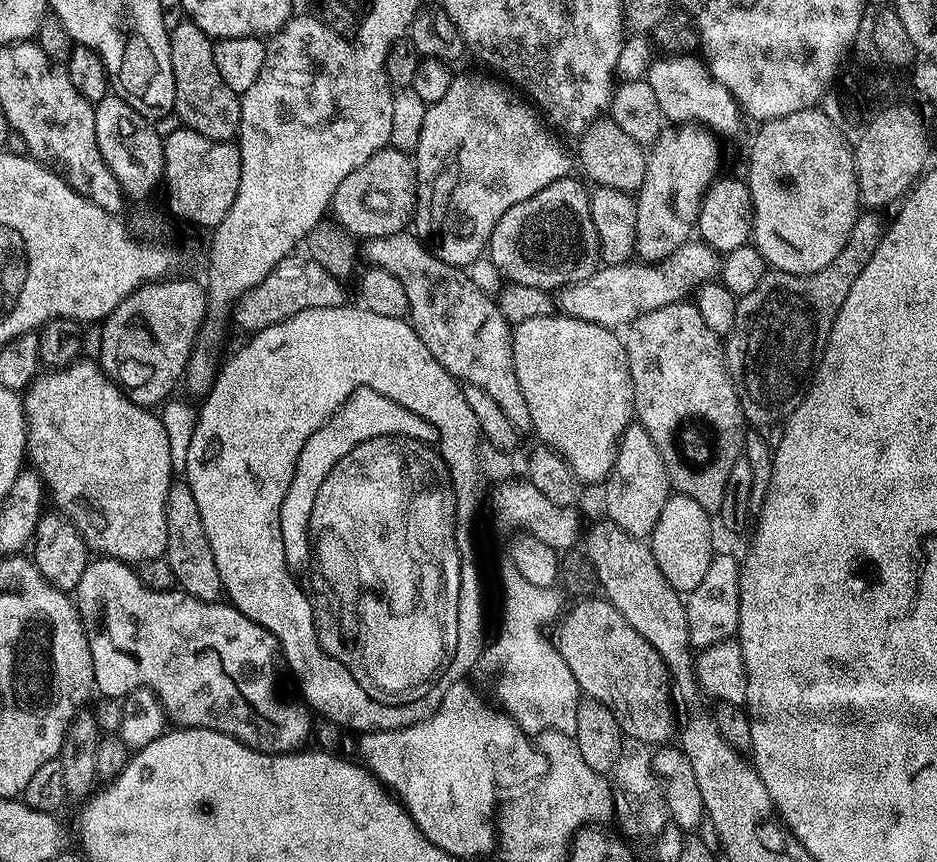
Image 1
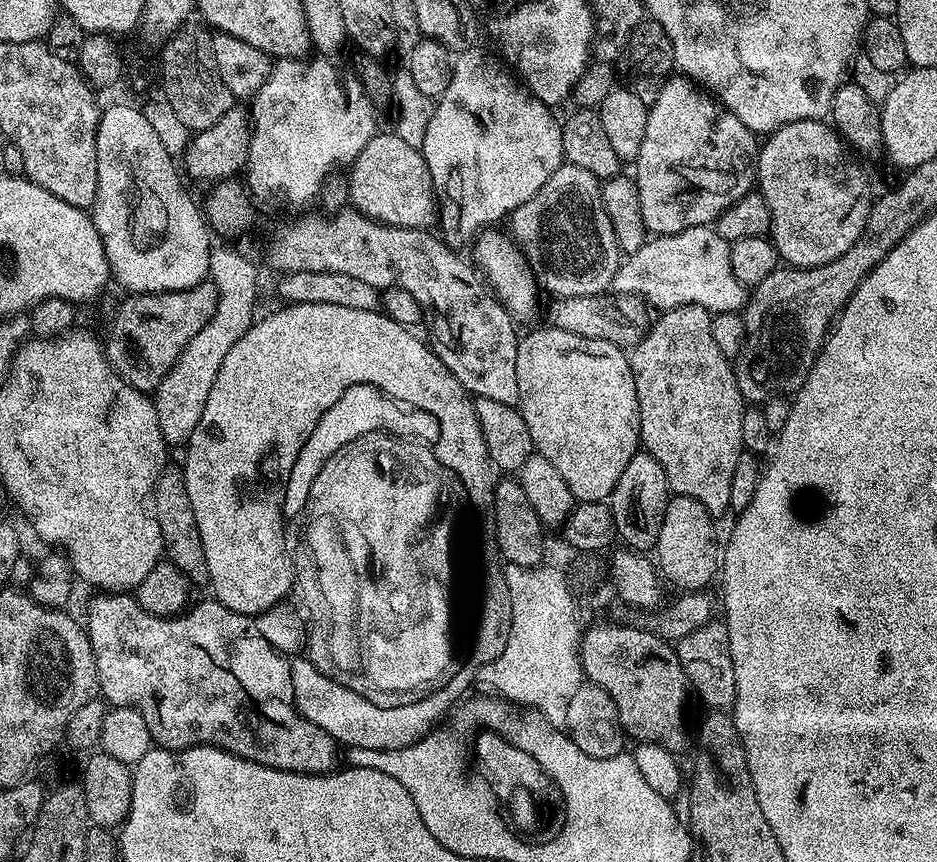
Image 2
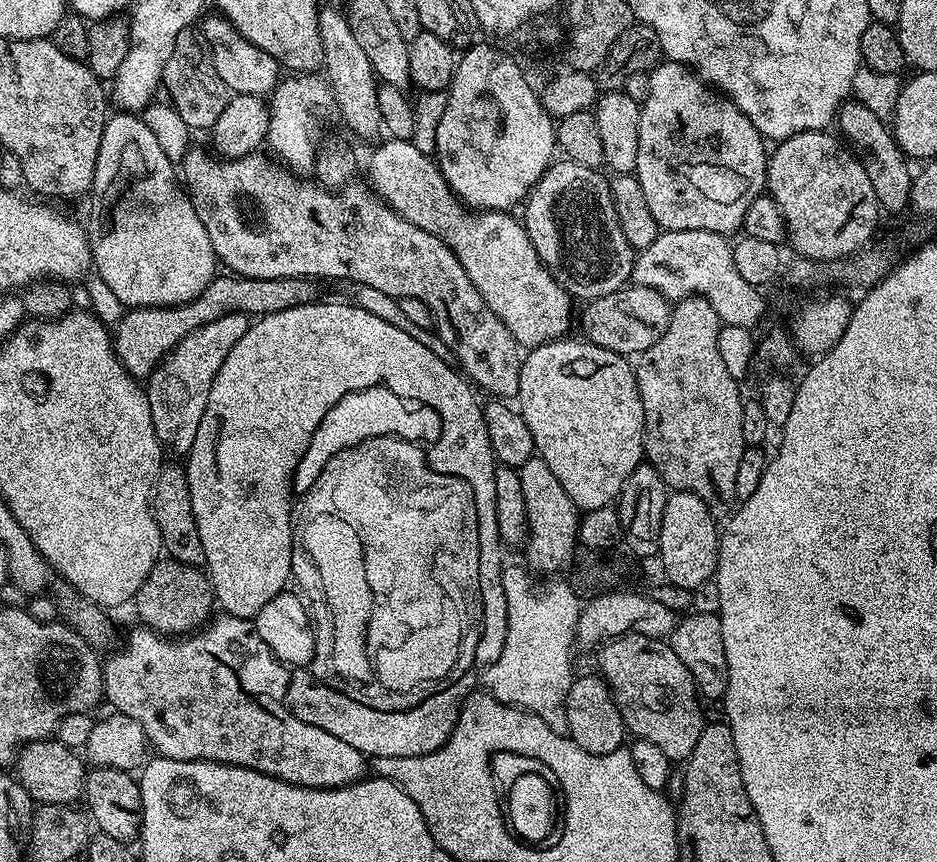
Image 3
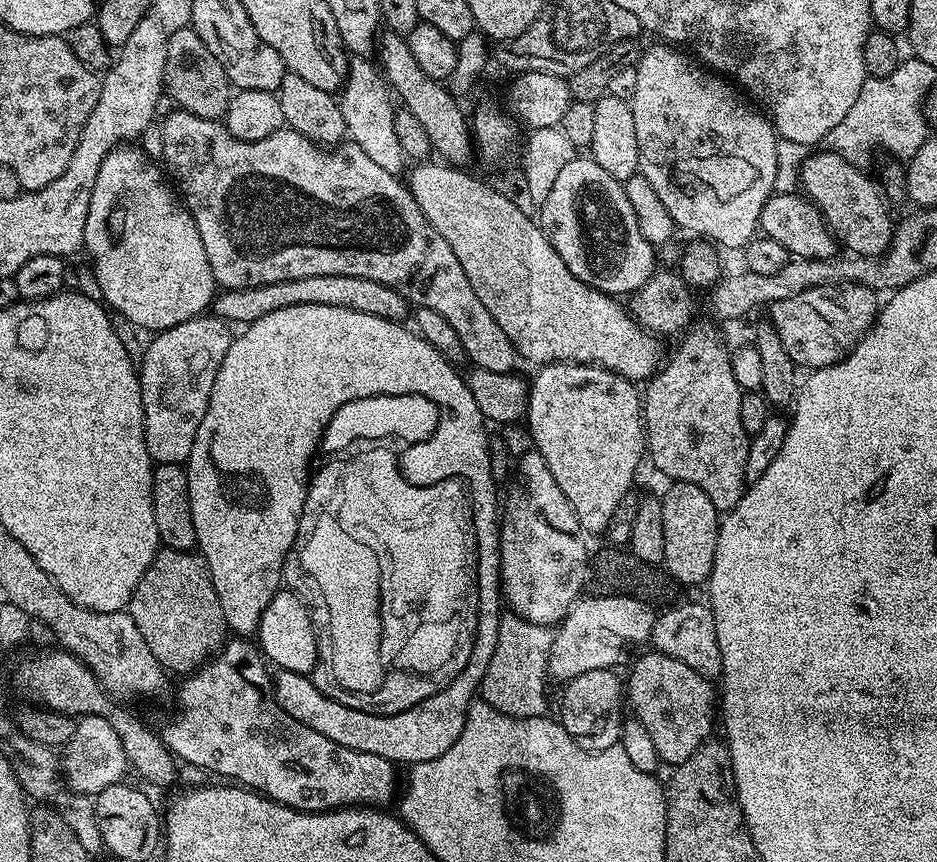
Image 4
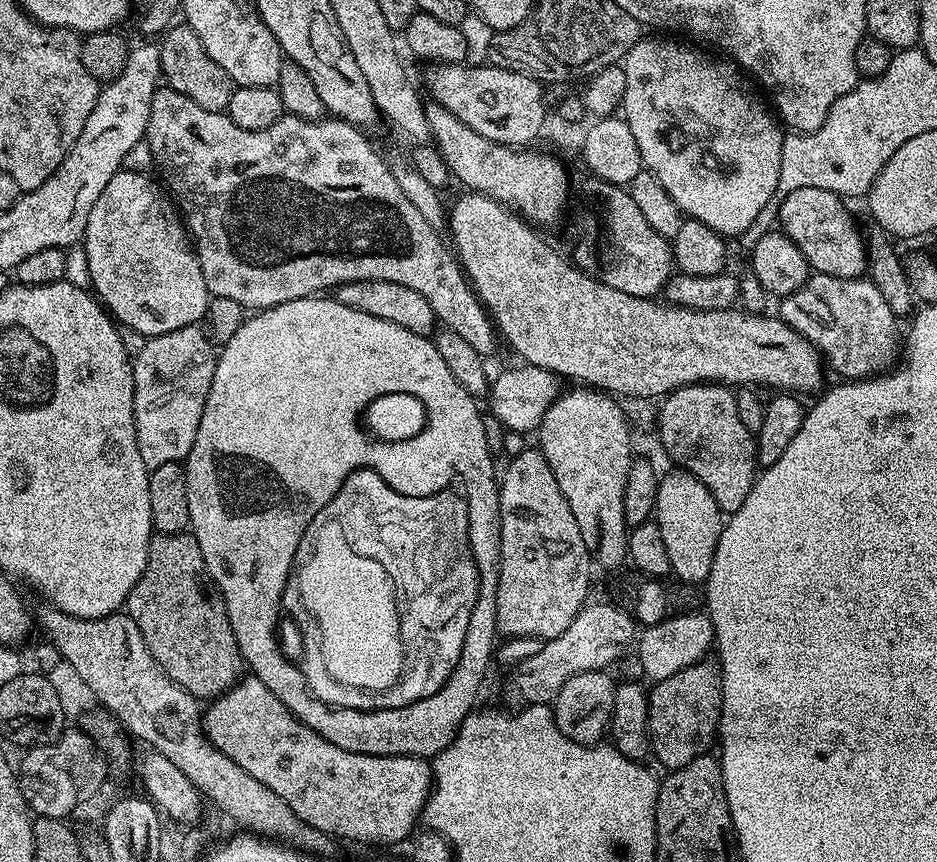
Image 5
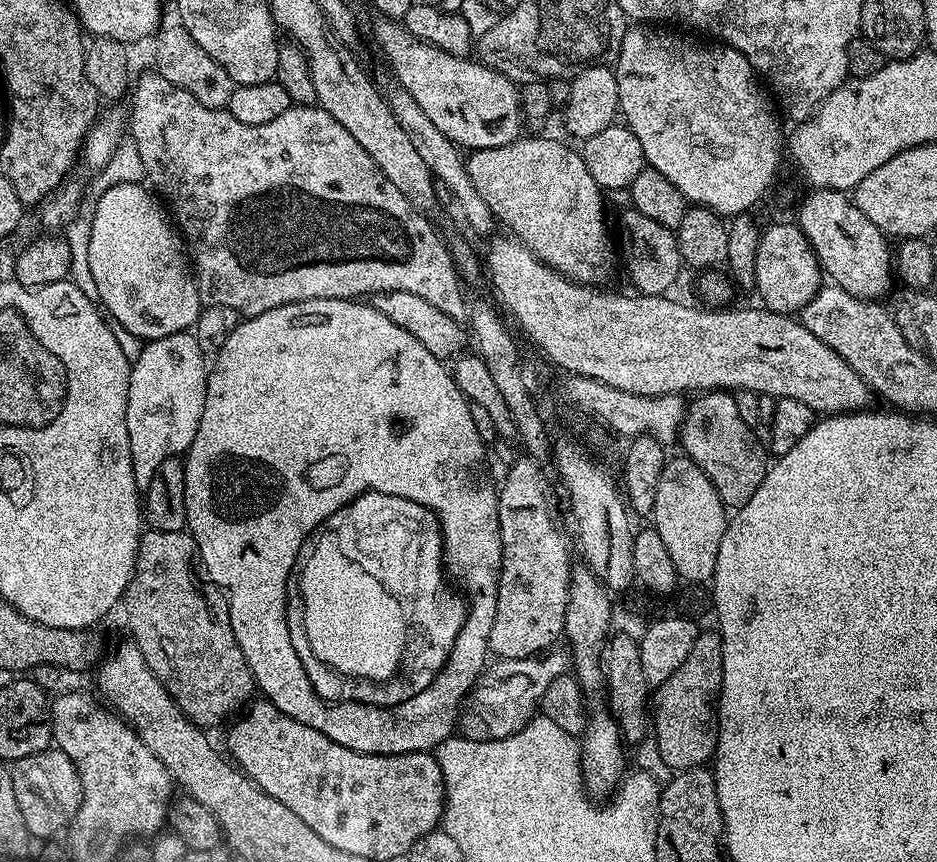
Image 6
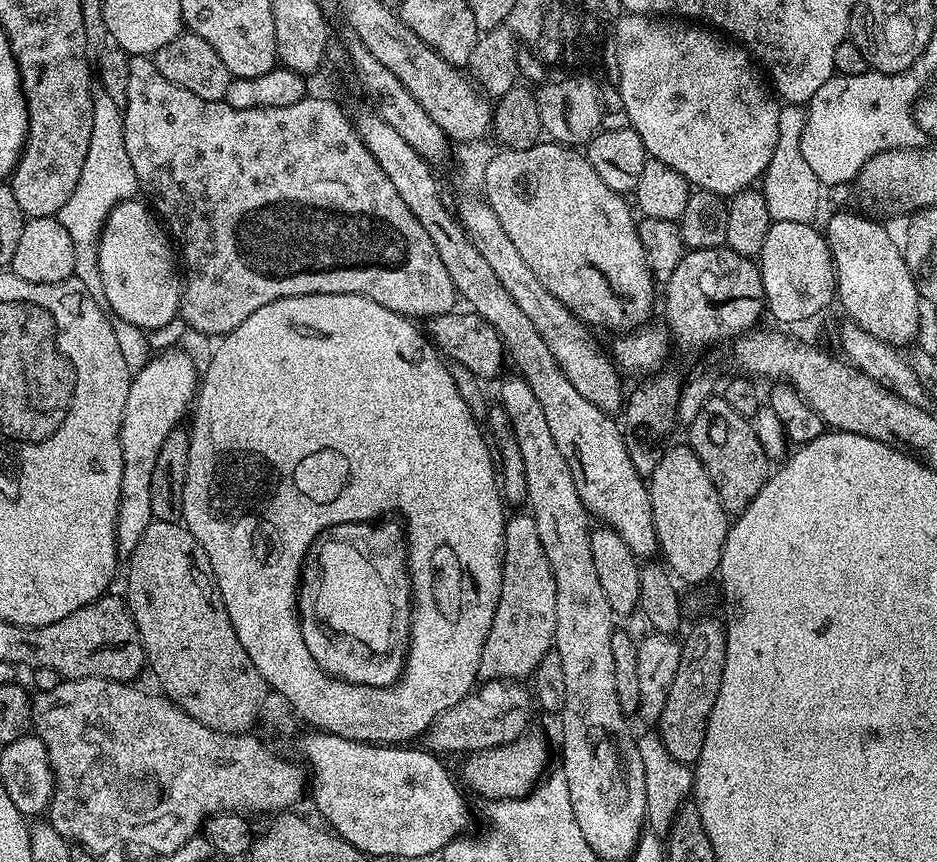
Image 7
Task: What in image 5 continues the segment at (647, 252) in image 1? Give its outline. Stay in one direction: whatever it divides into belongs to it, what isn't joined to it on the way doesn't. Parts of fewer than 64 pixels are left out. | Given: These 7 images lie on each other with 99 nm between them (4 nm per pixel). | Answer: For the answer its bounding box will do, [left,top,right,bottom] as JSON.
[622,38,785,238]

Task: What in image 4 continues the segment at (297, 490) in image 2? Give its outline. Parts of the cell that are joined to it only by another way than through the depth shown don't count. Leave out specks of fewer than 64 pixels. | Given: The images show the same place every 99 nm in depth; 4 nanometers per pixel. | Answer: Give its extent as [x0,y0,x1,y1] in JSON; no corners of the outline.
[322,394,434,454]

